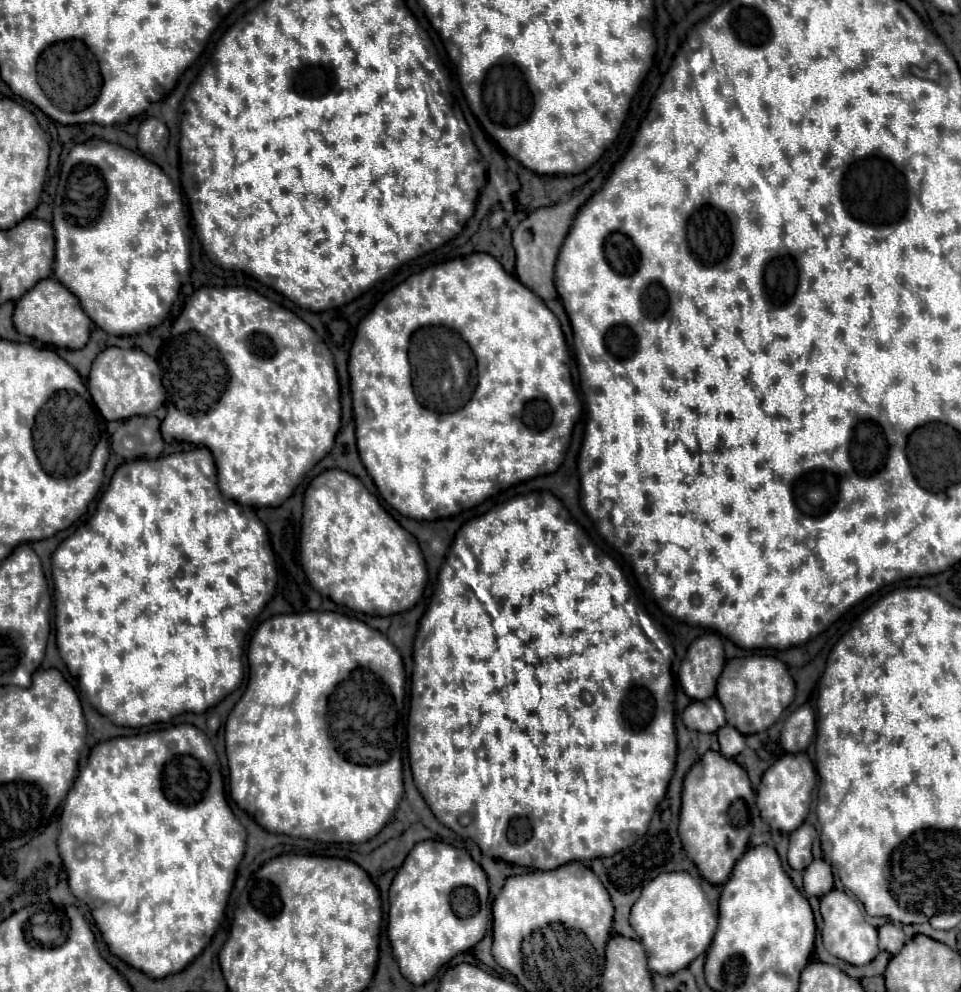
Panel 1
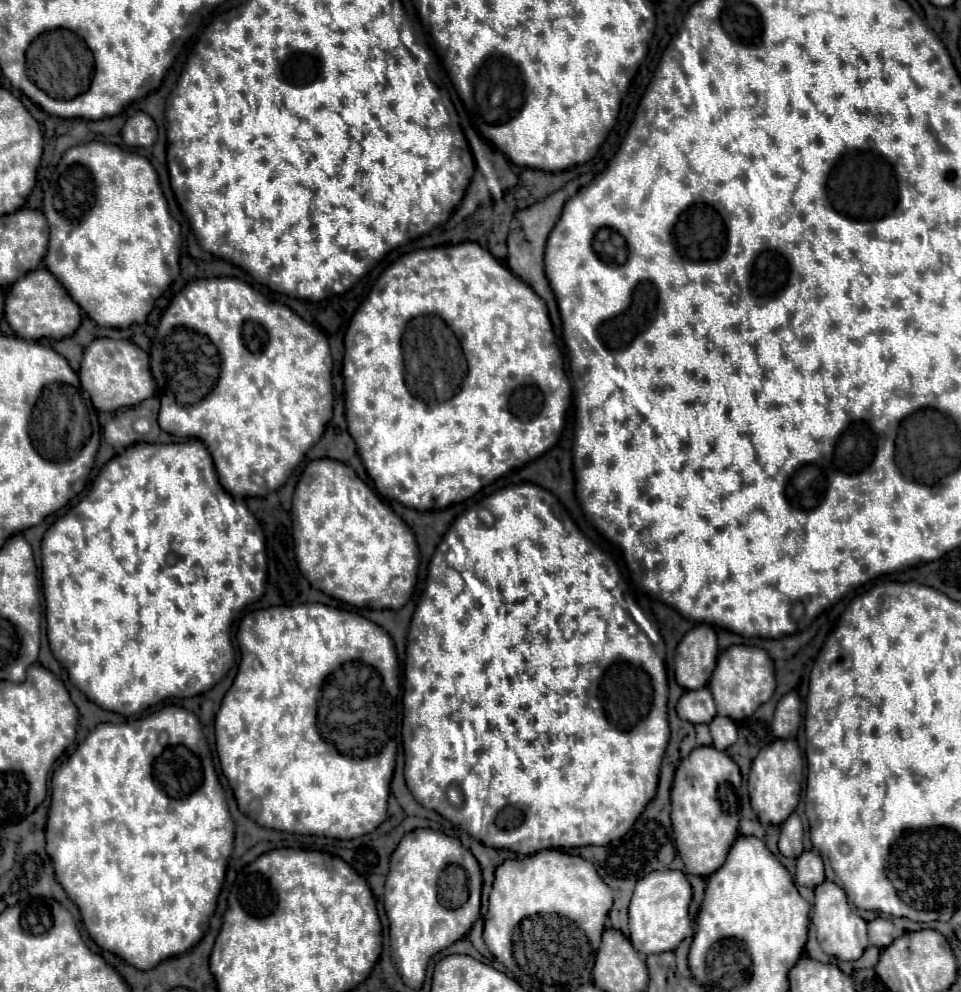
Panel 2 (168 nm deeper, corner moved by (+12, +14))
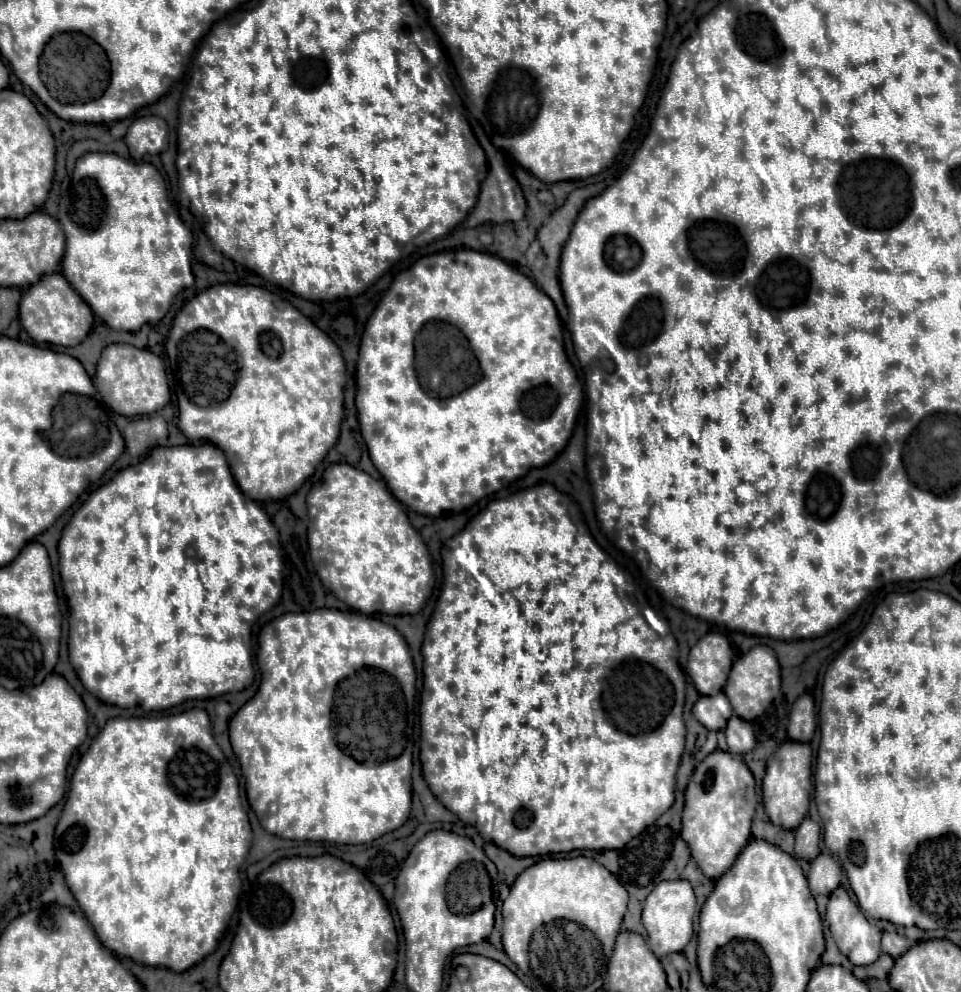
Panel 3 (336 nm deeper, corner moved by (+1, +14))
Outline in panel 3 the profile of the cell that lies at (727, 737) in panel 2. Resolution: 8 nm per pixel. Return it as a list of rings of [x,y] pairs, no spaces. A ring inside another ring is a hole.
[[[733,715],[727,721],[725,737],[727,737],[729,753],[733,753],[733,755],[743,755],[755,747],[755,735],[753,735],[751,723],[737,717],[737,715]]]

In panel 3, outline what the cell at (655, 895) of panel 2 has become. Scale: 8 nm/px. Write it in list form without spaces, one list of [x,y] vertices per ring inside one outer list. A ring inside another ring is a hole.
[[[687,879],[661,881],[645,899],[643,907],[643,927],[647,929],[649,949],[657,955],[669,955],[675,951],[683,951],[689,939],[693,937],[693,917],[695,917],[695,893]]]

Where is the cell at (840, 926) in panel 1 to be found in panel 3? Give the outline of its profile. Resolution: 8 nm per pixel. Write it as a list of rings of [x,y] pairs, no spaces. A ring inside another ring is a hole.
[[[839,887],[829,895],[829,903],[827,903],[827,915],[825,915],[827,923],[829,923],[829,931],[839,947],[839,951],[853,963],[853,965],[871,965],[877,961],[877,957],[881,955],[879,943],[881,943],[881,931],[871,925],[867,921],[867,917],[861,913],[861,909],[851,901],[849,893]]]

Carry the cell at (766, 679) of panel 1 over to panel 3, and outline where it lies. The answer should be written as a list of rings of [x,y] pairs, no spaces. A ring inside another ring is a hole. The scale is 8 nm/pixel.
[[[755,645],[751,651],[741,655],[733,663],[723,691],[733,707],[733,713],[745,721],[753,721],[757,719],[757,715],[765,713],[765,709],[771,705],[771,701],[779,693],[779,685],[781,685],[781,669],[779,669],[775,651],[767,645]]]

